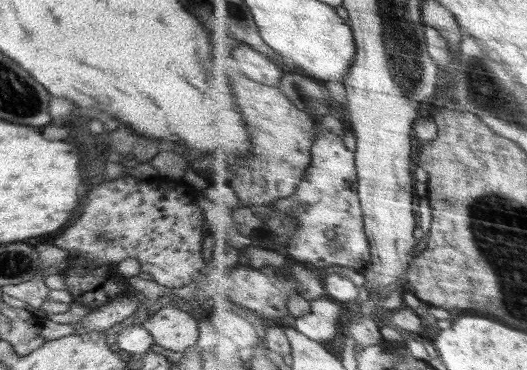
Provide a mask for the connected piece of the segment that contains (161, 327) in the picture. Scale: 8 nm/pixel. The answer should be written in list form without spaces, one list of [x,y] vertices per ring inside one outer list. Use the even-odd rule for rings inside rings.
[[[164,303],[155,308],[141,325],[152,334],[155,348],[168,354],[185,352],[196,345],[199,319],[187,311]]]

